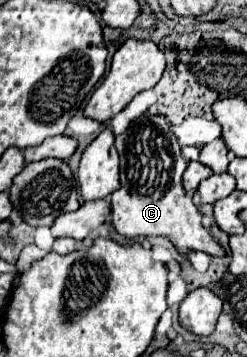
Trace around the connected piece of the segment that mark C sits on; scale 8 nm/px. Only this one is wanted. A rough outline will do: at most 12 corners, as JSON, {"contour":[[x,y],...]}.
{"contour":[[161,115],[115,137],[117,233],[163,235],[183,257],[225,257],[187,197]]}

